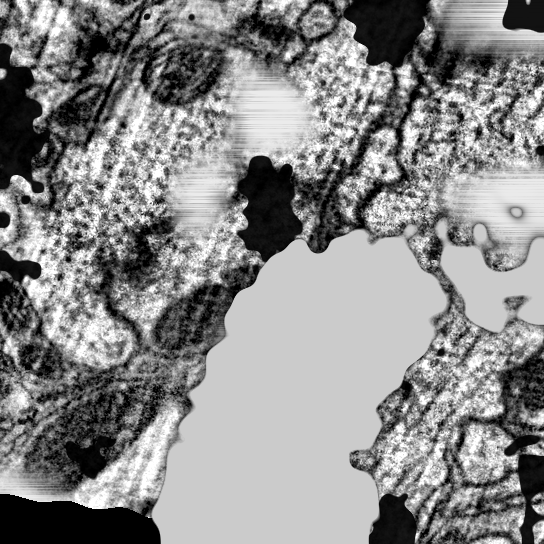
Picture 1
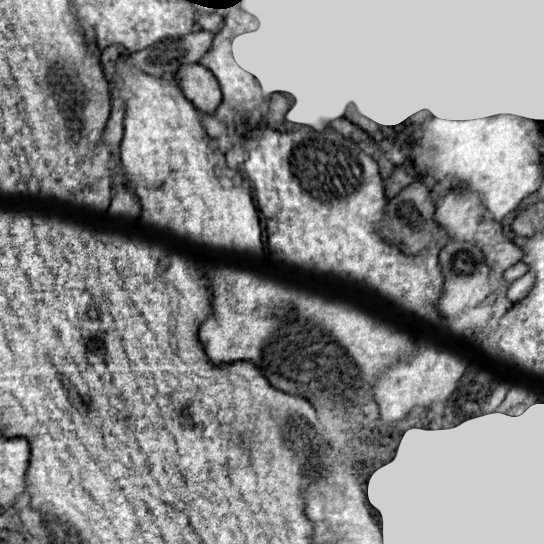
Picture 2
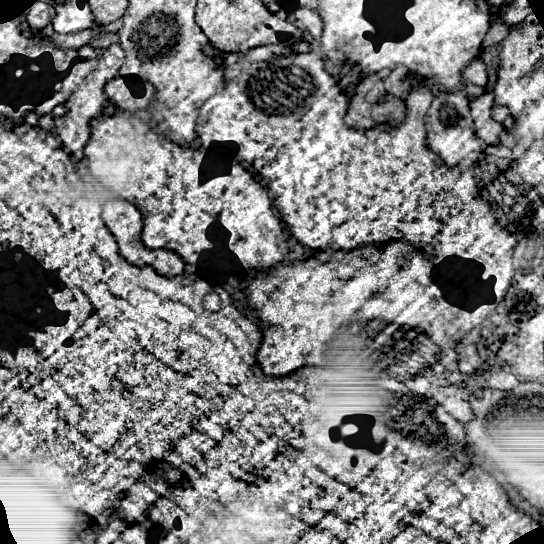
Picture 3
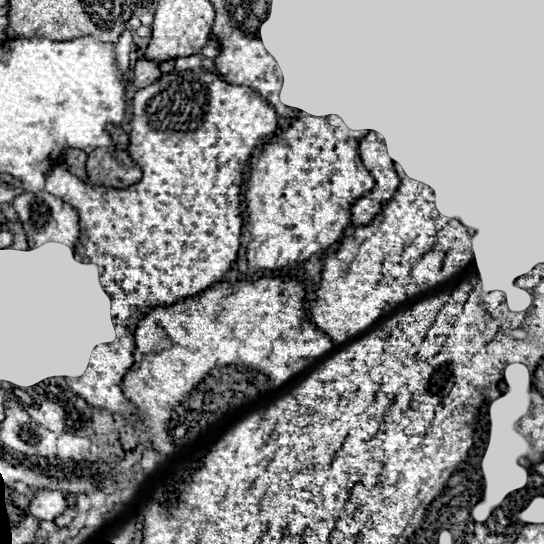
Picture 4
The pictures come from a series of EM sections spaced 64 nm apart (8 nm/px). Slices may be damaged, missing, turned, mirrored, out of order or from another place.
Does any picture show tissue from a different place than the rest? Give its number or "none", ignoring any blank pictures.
none

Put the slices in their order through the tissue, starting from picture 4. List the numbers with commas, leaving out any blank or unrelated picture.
4, 3, 2, 1

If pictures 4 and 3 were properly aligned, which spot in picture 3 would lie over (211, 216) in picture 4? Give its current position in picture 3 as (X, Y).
(303, 194)

